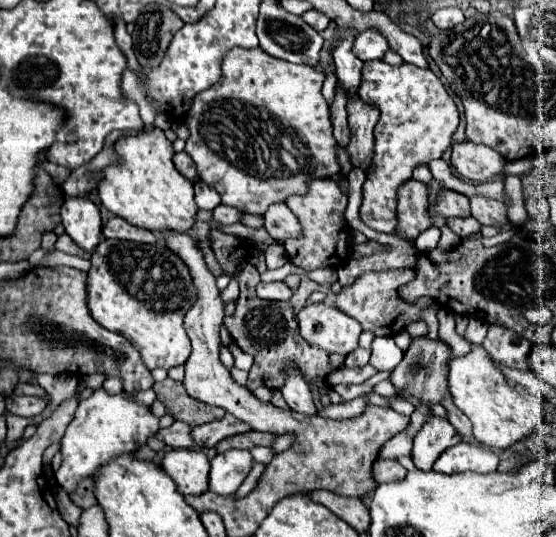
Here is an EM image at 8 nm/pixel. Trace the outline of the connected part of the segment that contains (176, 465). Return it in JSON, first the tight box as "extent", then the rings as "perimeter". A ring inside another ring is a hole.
{"extent":[162,450,210,494],"perimeter":[[[172,450],[166,452],[162,468],[178,484],[178,490],[186,494],[208,492],[210,462],[202,450]]]}

